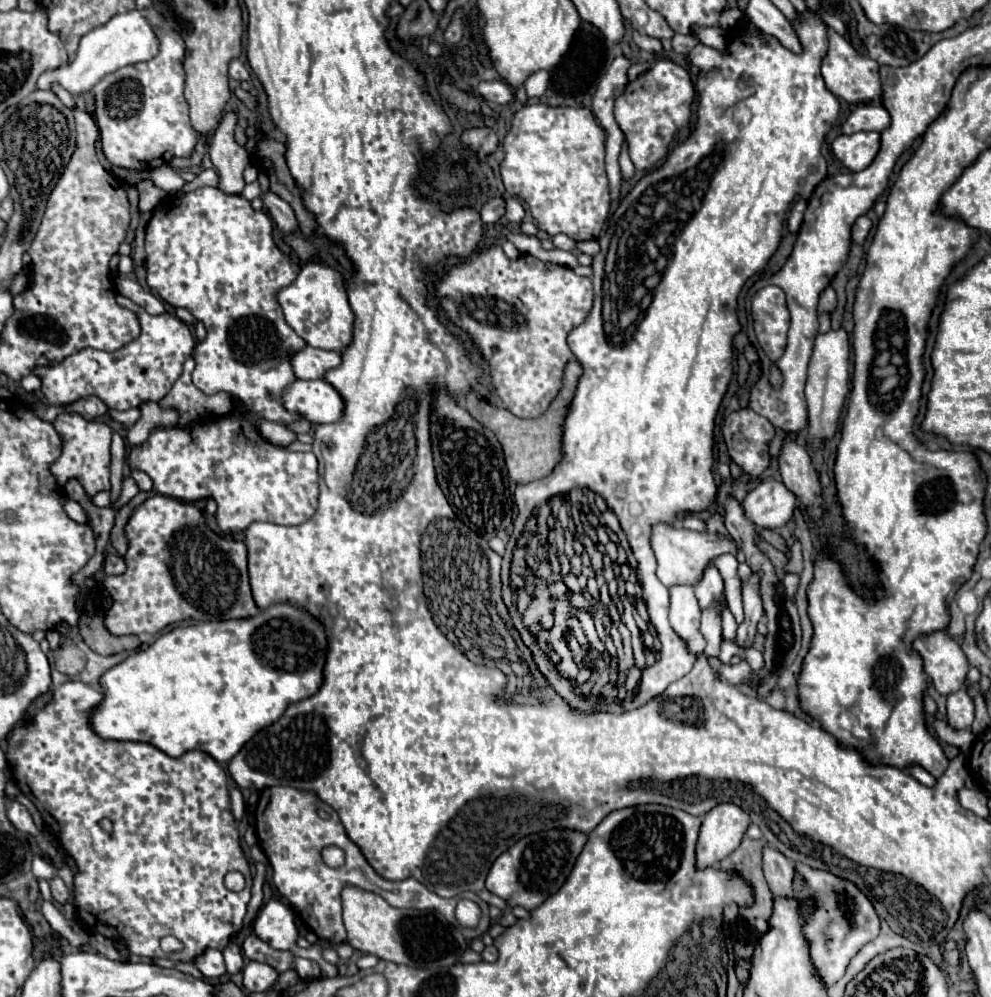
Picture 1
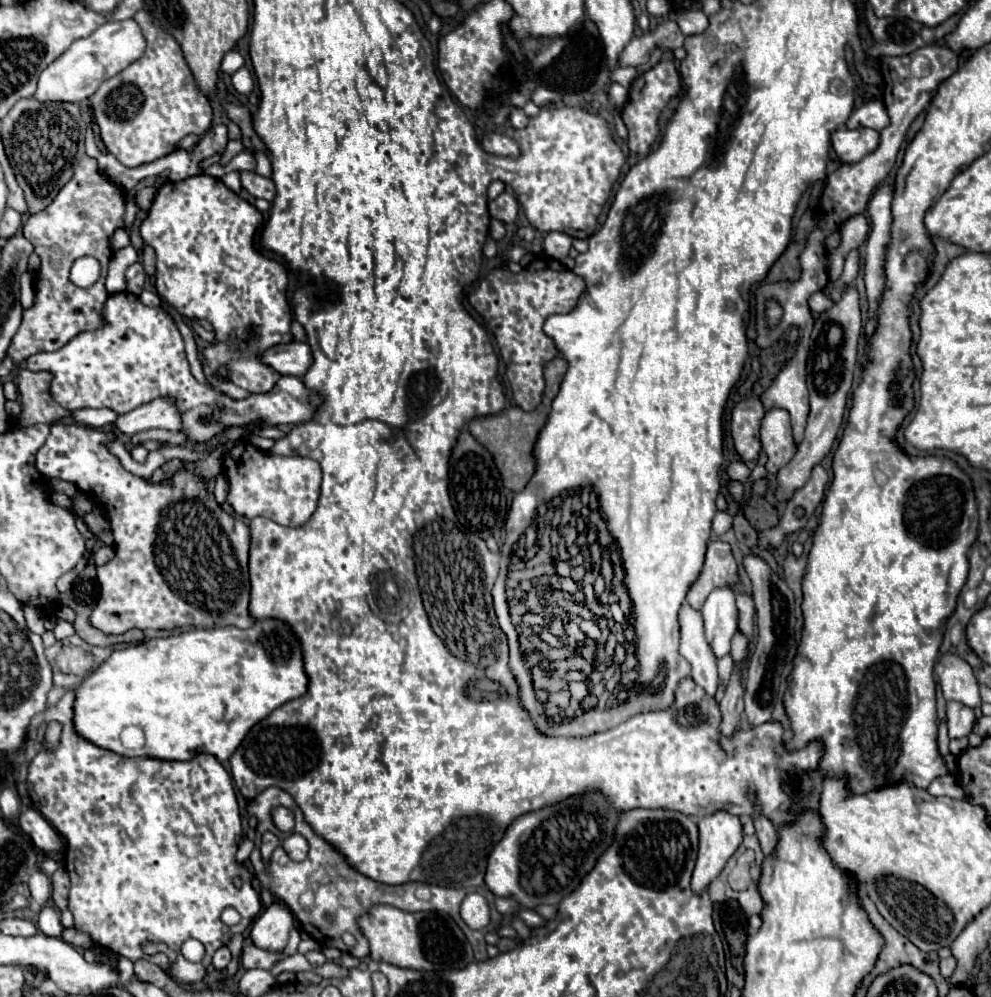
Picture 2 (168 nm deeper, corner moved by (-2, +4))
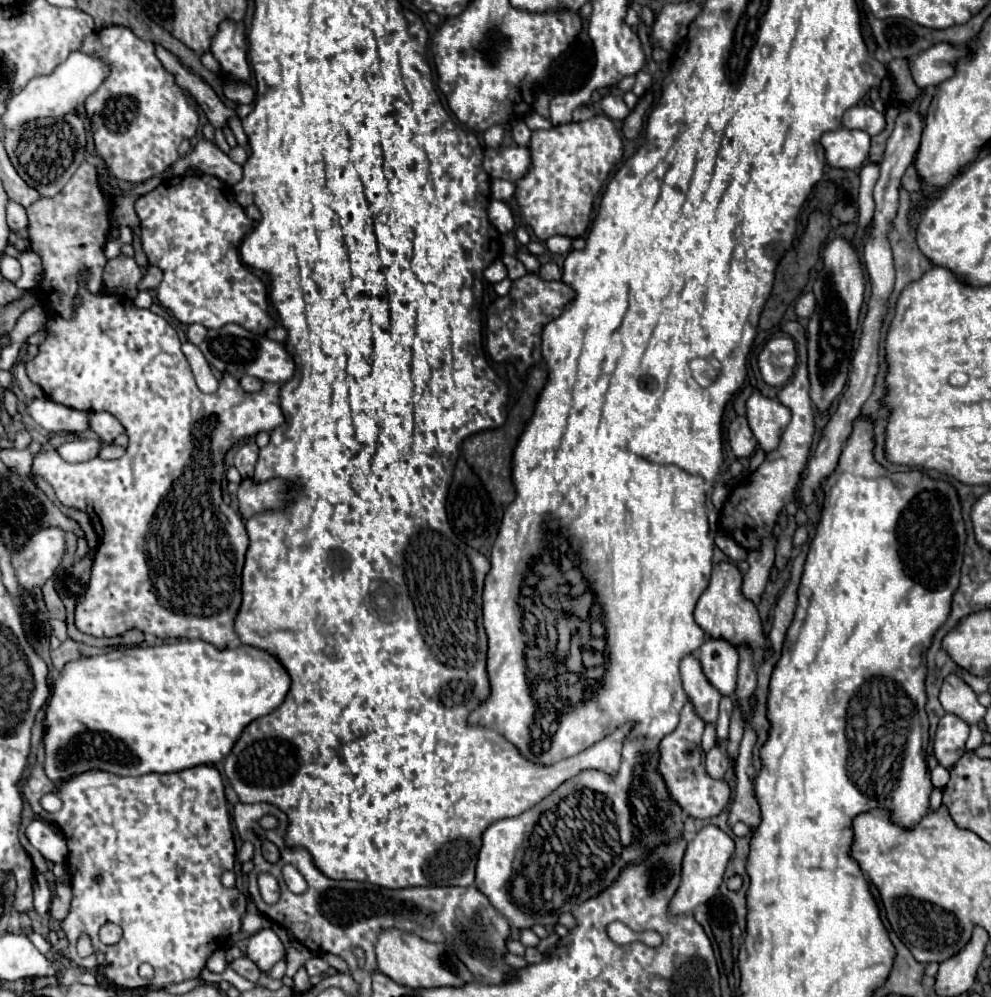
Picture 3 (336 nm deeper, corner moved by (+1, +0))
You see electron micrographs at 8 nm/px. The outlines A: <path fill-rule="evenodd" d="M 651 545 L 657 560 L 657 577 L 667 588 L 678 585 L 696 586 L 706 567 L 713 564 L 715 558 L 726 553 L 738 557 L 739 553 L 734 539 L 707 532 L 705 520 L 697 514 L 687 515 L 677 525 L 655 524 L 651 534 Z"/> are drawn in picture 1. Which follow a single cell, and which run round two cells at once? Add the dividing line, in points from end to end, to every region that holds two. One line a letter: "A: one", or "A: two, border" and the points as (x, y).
A: two, border (679, 524), (695, 531), (705, 531)

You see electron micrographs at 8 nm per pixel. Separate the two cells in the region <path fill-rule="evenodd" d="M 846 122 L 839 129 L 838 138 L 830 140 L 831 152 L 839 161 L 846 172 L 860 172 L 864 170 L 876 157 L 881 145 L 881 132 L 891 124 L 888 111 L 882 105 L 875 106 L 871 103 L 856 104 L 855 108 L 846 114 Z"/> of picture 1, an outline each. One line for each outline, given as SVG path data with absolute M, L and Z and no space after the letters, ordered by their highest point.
M871 103L856 104L855 108L846 114L846 122L842 124L840 133L847 135L861 131L874 131L881 133L891 124L888 111L882 105L875 106Z
M861 131L854 134L838 133L838 138L830 140L831 152L846 172L864 170L876 157L881 145L881 133Z

